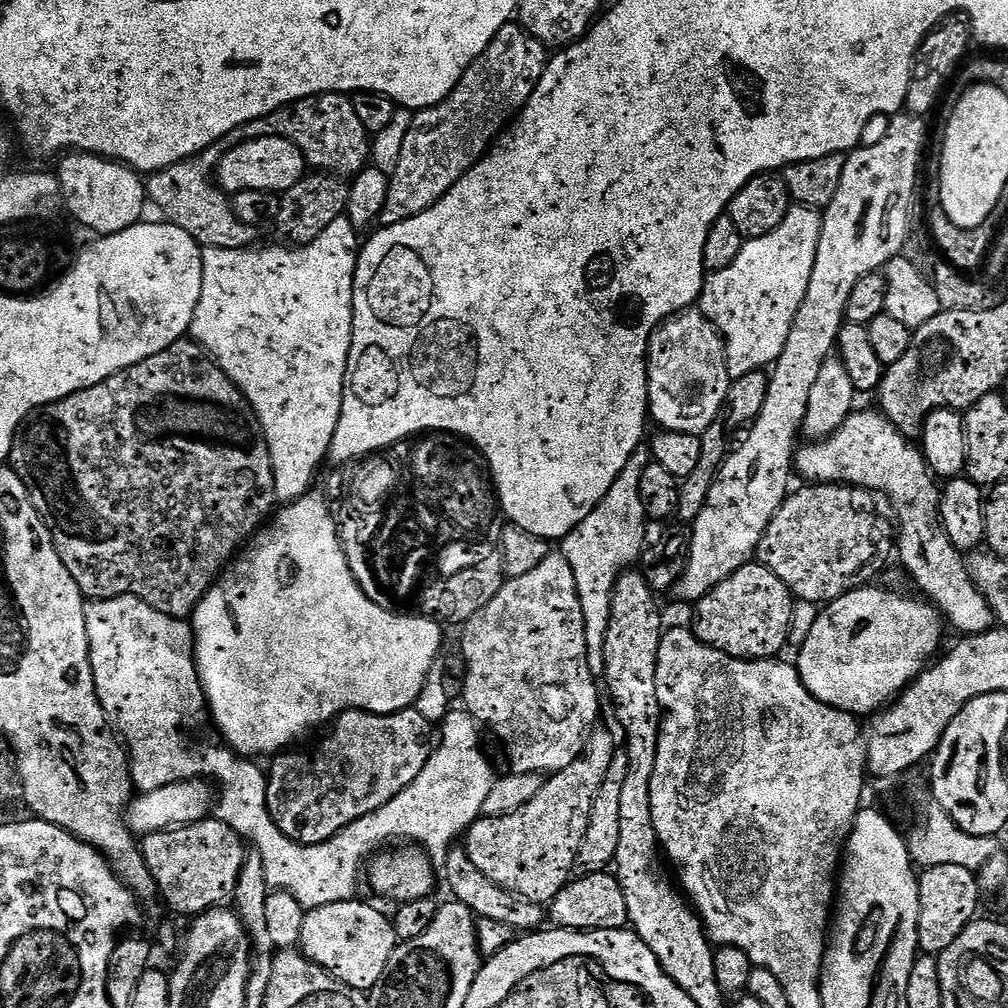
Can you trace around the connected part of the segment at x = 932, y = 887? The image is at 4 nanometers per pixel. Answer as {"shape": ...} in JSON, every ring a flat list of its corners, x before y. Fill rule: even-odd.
{"shape":[[934,866,919,873,918,890,918,942,920,952,939,957,946,946,954,943,954,938,966,930,966,926,977,919,976,907,980,904,982,889,977,873,964,866]]}

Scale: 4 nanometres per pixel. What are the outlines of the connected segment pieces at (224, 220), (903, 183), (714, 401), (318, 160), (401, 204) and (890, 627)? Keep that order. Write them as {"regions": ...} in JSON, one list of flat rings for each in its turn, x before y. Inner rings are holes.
{"regions":[[[223,143,211,144,200,155,191,156,188,160,149,175,146,180,146,196,164,211,163,219,167,223,177,224,186,230,186,234,193,236,197,244,204,248,251,248,257,243,257,229,251,228,234,214,229,193,219,187,214,179,216,166,225,151]],[[916,114,904,115,893,115,887,121,888,133,877,144,865,143,848,156,846,166,842,170,842,182,838,182,838,194,834,194,834,202,830,202,830,206,823,209,820,241,814,258,814,270,810,274,810,286,807,287,806,296,798,308,794,326,790,326,786,350,782,350,782,354,770,369,766,402,762,402,760,415,747,429,748,437,741,442,740,449,737,452,736,449,729,451,724,457,724,464,710,486,710,494,706,494,706,502,698,518,691,521,688,567,680,575,680,581,674,589,675,595,680,595,684,600,701,600,707,592,714,590,714,586,730,578,730,574,734,574,757,555,762,534,766,534,774,514,790,495,788,475,793,475,794,472,794,453,798,448,796,435,799,437,804,427,810,389,818,379,818,370,822,370,822,362,829,359,831,352,828,351,837,347,840,330,846,323,846,298,850,298,850,290,854,290,858,278,866,278,866,274,871,272,880,272,895,256,903,253,904,243,910,231,908,215,912,212,916,175,920,172,920,151,924,148,923,122]],[[685,310,677,315,669,316,655,332,652,333,652,341,648,343,648,410,653,421,660,423,661,429,670,432,685,432,700,436,709,426,716,421,716,415,720,412,721,406,728,393,730,377,728,367,726,366,726,357,724,357,724,337,716,331,711,322,704,317,704,313,699,310]],[[324,92,322,96,295,100,271,116,263,116,260,120,230,130,226,140,233,145,256,140,259,136,281,136,294,142,302,150,305,161,324,174,352,178,370,164,370,133,366,126,362,126,351,99,342,92]],[[509,22,502,26,490,46,486,46,466,74,462,74,451,94,433,108,417,111,411,117,401,156,390,172,379,223,384,226,397,224,422,214,442,199,462,174,483,160,497,137,528,105,530,94,534,94,549,59,549,49,539,44,519,23]],[[876,587,855,588,842,598,823,605,814,622,814,630,810,630,810,638,806,638,798,650,798,671,812,697,832,708,850,712,857,718,875,714,891,704,941,651,942,616,931,603,923,599,903,600,896,592]]]}

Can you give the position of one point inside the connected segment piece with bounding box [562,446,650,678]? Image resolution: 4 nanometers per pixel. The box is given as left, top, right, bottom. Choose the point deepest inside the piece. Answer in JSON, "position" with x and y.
{"position":[604,545]}

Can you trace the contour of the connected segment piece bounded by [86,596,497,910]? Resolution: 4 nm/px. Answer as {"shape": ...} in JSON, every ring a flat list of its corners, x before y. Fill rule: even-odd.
{"shape":[[137,596,92,600,86,608,86,634,96,693,109,724,130,753,133,785,140,792,149,792,174,782,201,778,217,785,224,784,218,788,219,819,239,833,262,858,269,889,290,893,306,910,353,899,357,895,356,879,359,876,361,879,366,861,377,850,393,842,411,842,429,854,447,853,457,843,456,836,463,837,481,819,488,801,494,795,496,776,492,773,487,754,480,749,481,729,469,712,459,710,450,713,441,728,439,725,438,743,422,774,418,774,418,778,414,778,414,782,410,782,410,786,406,786,398,798,386,802,386,806,374,814,358,818,358,822,346,826,333,840,327,840,324,844,297,844,282,834,276,825,276,817,270,807,269,777,265,769,263,772,256,762,233,752,227,743,195,744,184,737,204,736,208,732,208,724,210,728,208,702,204,699,204,687,200,685,200,675,196,669,196,641,192,638,192,626,187,619,162,614]]}

